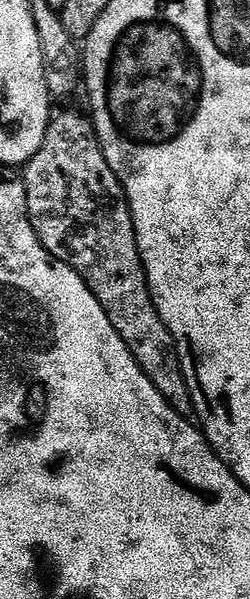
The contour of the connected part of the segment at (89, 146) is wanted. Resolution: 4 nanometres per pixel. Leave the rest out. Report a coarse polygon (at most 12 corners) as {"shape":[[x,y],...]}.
{"shape":[[56,110],[22,168],[67,263],[175,411],[191,398],[127,195],[90,118]]}

